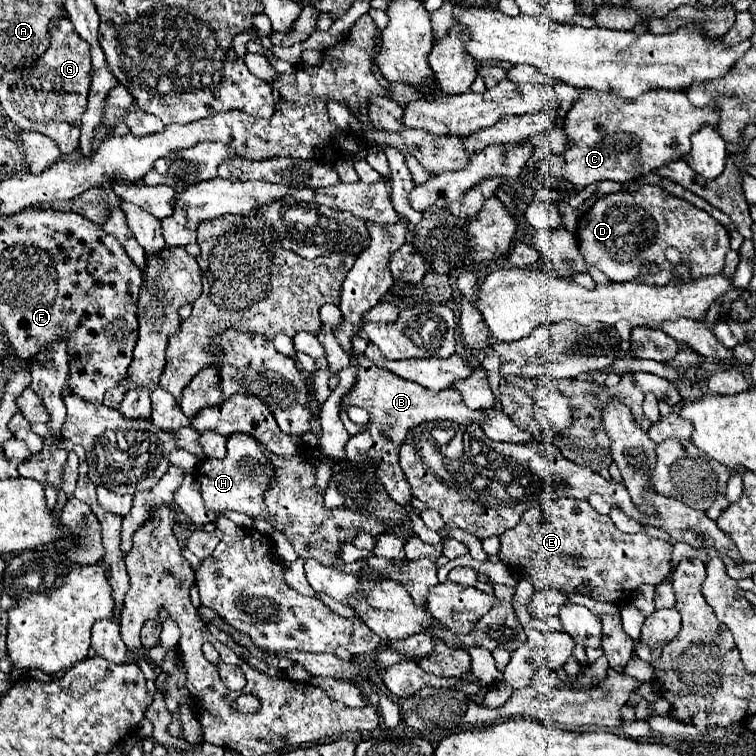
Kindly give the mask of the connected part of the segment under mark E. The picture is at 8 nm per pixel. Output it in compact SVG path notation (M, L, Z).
M563 497L557 501L547 501L543 505L531 507L523 513L519 525L505 531L499 539L501 539L501 549L497 553L499 561L515 569L516 574L521 572L524 577L529 577L535 591L541 591L543 587L555 587L563 593L581 593L595 601L617 605L629 604L629 595L639 585L643 583L659 585L671 571L669 559L673 545L669 541L649 539L645 533L623 533L613 525L609 515L597 513L587 501L579 499Z

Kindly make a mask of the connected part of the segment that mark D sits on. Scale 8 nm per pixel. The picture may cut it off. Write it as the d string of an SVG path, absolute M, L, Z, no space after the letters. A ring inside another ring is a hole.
M643 185L637 191L617 191L597 199L597 203L581 215L577 223L577 239L583 259L587 259L589 265L601 269L609 281L637 279L645 261L657 263L661 271L645 275L645 281L651 285L667 285L673 279L673 269L679 263L687 263L693 277L721 273L723 259L729 251L729 231L719 221L715 221L709 213L691 205L689 201L673 197L655 185Z

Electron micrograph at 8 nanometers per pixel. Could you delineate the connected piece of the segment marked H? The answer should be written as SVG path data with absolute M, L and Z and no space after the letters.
M235 433L227 439L227 457L223 461L205 461L197 467L197 481L201 483L201 493L205 507L223 513L223 511L239 511L249 517L269 519L267 507L263 503L263 493L269 487L273 477L273 467L267 457L259 451L259 443L251 435Z

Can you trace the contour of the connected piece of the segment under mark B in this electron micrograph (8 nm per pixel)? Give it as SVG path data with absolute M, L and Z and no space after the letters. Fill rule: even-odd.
M355 355L355 365L357 365L357 379L353 383L353 387L341 397L341 409L347 409L351 405L363 407L369 413L369 427L363 429L361 433L357 433L355 437L351 437L345 445L345 455L349 461L353 463L369 463L375 467L379 481L385 485L389 497L403 505L411 517L413 523L413 533L425 541L425 543L439 543L441 535L437 531L431 531L429 527L425 527L423 519L413 513L411 507L411 487L407 483L407 477L399 465L399 447L405 441L405 435L409 429L417 427L419 423L425 421L435 421L435 419L443 419L443 421L455 421L459 425L467 425L467 423L481 423L483 419L483 411L471 411L457 389L443 389L443 391L427 391L425 387L407 381L399 375L393 375L387 369L379 369L375 363L371 363L369 359L365 359L363 355Z

